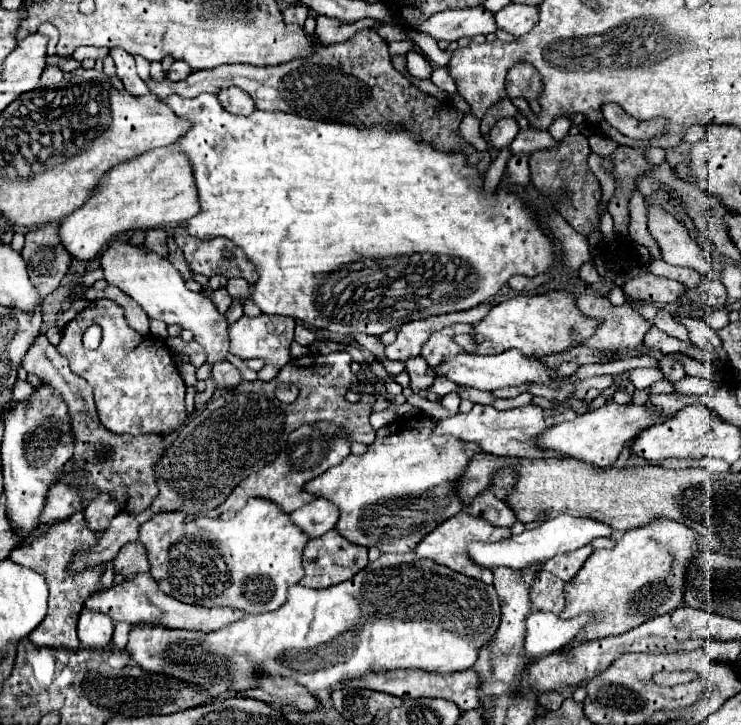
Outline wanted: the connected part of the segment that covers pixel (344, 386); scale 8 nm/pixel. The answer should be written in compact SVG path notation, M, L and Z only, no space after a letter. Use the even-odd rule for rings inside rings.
M330 352L326 356L312 354L292 360L290 366L284 366L270 382L244 380L232 390L212 398L196 418L186 422L186 426L172 440L170 450L162 456L162 462L158 462L160 494L154 500L154 506L138 514L138 518L118 514L110 526L102 530L100 538L96 538L96 544L80 548L72 554L70 570L82 572L98 564L108 564L124 544L138 540L140 522L146 522L154 510L186 510L188 514L214 510L246 476L258 472L266 464L272 464L286 448L290 432L304 424L328 420L346 432L350 442L372 444L376 432L372 430L368 416L376 398L372 394L362 394L360 402L352 404L346 400L346 392L360 384L352 374L350 364L348 352ZM280 384L298 386L300 394L292 404L282 404L276 398L276 388Z

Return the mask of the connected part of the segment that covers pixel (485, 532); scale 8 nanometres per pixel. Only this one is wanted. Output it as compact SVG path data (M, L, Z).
M460 512L448 520L444 520L442 524L438 524L430 534L426 534L414 548L414 554L418 558L428 558L436 564L442 564L454 572L460 572L464 576L470 578L478 578L486 584L492 584L492 570L482 570L480 566L474 566L474 562L470 562L470 558L466 558L466 546L472 540L482 540L482 542L498 542L502 538L510 536L510 528L496 528L490 526L484 518L472 518L468 512Z

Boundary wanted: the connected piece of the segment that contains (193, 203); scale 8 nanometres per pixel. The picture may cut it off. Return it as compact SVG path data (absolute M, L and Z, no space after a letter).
M172 146L154 148L110 168L88 200L60 220L58 236L64 250L78 260L92 260L102 246L128 230L152 230L182 224L198 212L198 196L190 178L190 162Z

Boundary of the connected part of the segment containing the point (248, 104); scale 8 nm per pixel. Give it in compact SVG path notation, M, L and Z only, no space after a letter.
M222 88L218 92L218 100L220 100L222 108L226 108L230 114L248 116L254 110L252 98L246 92L238 90L238 88Z

